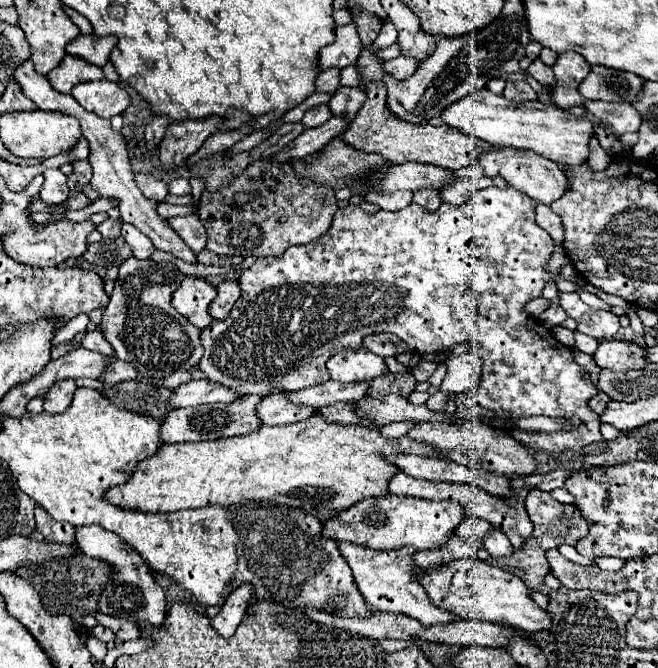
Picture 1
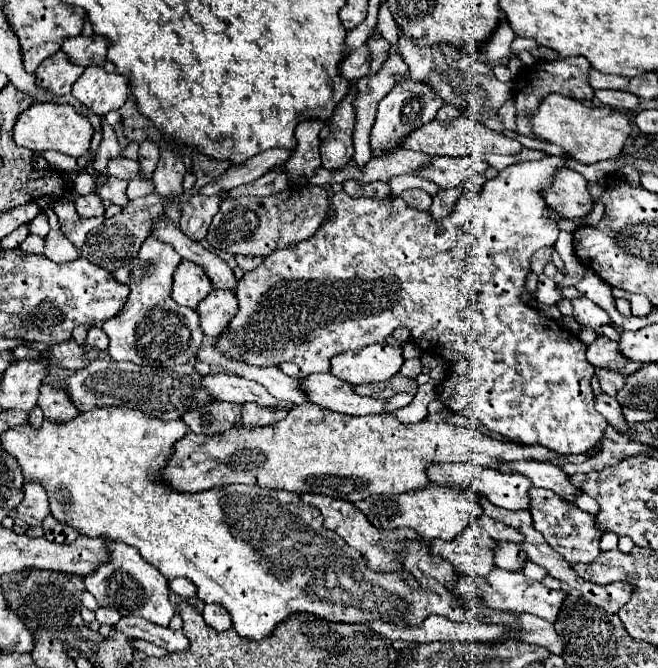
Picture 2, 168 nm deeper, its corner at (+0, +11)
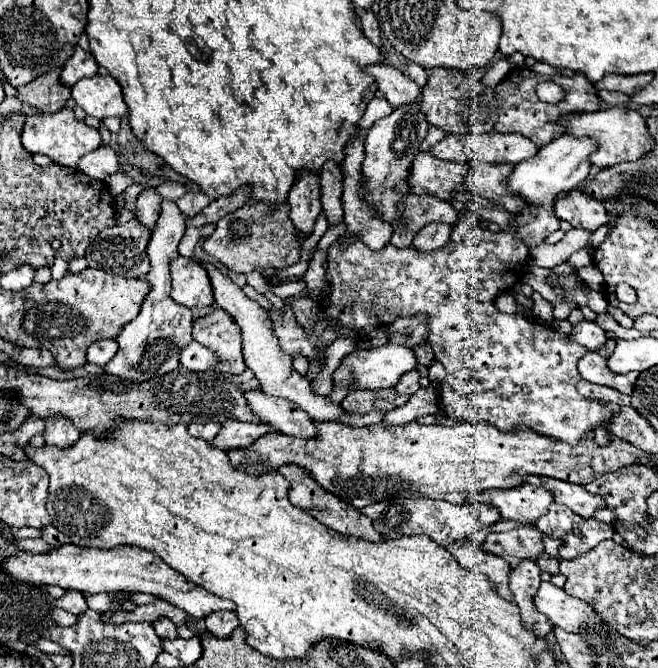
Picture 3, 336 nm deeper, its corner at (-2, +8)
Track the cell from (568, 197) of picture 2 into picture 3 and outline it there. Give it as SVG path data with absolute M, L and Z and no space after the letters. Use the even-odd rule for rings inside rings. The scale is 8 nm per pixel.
M570 190L568 194L562 194L554 204L554 212L560 220L566 220L574 228L582 228L588 232L610 224L604 204L588 198L580 190Z

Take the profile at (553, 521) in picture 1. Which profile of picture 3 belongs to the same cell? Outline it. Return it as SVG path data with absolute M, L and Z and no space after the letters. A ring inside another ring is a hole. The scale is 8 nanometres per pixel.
M552 504L548 514L536 520L536 528L552 538L560 538L562 546L558 548L560 558L574 558L590 548L598 546L602 540L610 540L614 528L610 524L598 522L594 518L586 520L570 512L570 508Z

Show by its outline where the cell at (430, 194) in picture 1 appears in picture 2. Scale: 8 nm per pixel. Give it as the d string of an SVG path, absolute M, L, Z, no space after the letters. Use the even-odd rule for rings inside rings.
M408 189L400 197L404 201L408 201L408 205L412 205L414 209L420 209L420 211L430 209L430 203L432 203L432 197L424 189Z

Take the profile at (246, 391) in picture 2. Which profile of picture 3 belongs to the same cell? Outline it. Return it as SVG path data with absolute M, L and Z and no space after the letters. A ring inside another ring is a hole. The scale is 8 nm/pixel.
M258 390L244 392L244 396L246 396L252 412L256 416L260 416L266 424L280 430L282 434L290 434L290 436L298 436L298 438L318 436L314 420L310 416L306 416L306 412L302 408L298 408L296 404L290 404L290 400L266 396Z

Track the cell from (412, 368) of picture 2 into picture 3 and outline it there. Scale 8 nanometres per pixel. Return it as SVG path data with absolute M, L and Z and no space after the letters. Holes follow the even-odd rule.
M414 370L414 372L408 372L408 374L406 374L406 376L402 376L402 380L396 384L396 392L398 392L398 394L412 396L412 394L414 394L414 392L420 388L418 380L420 380L420 374L418 374L418 370Z

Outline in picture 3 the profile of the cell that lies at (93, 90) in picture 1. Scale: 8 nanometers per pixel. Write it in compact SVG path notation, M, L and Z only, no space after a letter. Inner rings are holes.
M112 76L82 78L72 86L72 98L88 116L104 120L108 116L124 116L128 112L122 100L122 88Z

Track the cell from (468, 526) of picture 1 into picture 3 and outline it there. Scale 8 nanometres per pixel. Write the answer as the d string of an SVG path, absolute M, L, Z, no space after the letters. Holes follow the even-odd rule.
M520 526L508 532L492 532L486 536L482 550L488 554L502 556L510 566L520 564L522 560L536 562L544 552L542 534L536 526Z

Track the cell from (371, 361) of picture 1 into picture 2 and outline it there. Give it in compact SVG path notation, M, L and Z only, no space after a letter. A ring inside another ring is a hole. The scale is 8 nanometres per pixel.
M372 345L358 351L344 351L332 357L332 375L348 381L352 385L386 381L398 373L402 359L402 347L390 345Z

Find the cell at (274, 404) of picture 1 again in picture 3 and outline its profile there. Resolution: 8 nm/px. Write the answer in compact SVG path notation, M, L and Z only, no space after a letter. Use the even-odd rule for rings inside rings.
M226 420L216 434L214 440L210 440L212 446L222 450L240 450L250 446L254 440L264 436L270 430L268 424L242 424L236 420Z

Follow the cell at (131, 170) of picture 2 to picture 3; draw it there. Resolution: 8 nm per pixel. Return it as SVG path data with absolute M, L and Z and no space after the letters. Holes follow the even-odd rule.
M100 146L98 150L92 150L90 154L86 154L86 156L80 158L78 170L82 174L86 174L86 176L104 180L110 174L118 172L120 170L120 164L118 164L116 152L110 146Z

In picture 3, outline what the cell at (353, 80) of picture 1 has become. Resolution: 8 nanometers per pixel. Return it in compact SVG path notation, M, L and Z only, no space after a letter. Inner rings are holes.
M378 64L378 66L370 66L368 72L376 78L380 92L386 96L386 100L392 108L400 108L400 106L418 102L420 88L416 86L416 82L412 78L400 74L396 68L392 68L388 64Z

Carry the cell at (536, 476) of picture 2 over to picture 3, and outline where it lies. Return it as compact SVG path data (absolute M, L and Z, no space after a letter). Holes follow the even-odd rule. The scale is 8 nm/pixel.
M530 476L530 480L526 482L546 488L548 492L552 492L558 504L568 506L572 512L576 512L582 518L592 518L594 512L606 508L606 502L602 496L592 494L584 486L578 486L578 484L566 484L562 480L542 480L540 476Z

